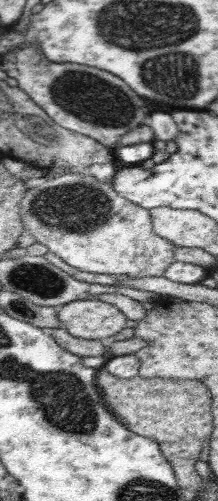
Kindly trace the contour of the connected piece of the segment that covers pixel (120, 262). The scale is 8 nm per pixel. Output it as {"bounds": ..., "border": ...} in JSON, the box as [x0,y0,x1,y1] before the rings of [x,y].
{"bounds":[22,173,175,278],"border":[[[66,173],[34,183],[22,202],[27,233],[67,265],[95,274],[145,278],[162,276],[175,261],[174,244],[151,231],[148,209],[129,202],[112,183],[101,182],[89,173]]]}

